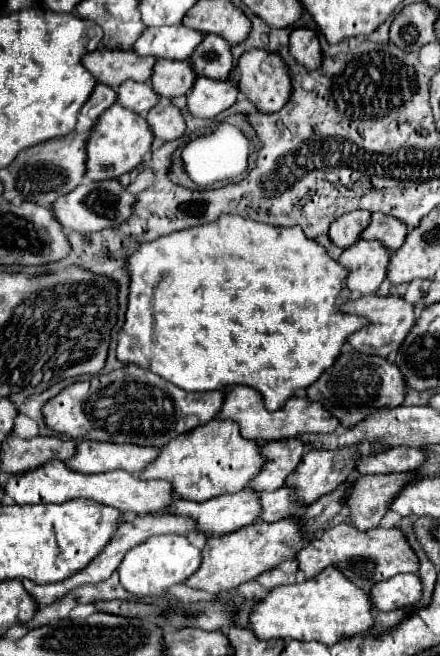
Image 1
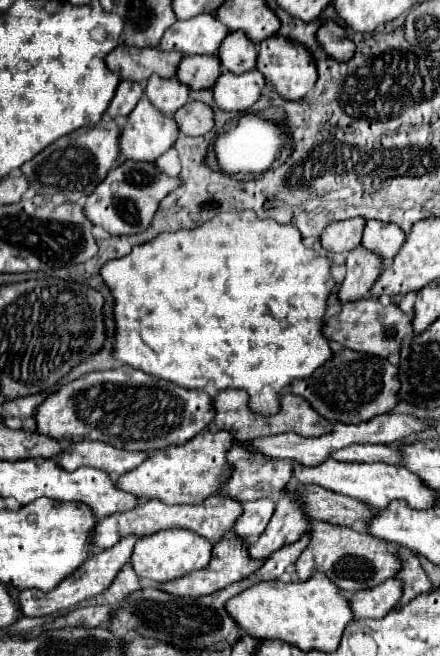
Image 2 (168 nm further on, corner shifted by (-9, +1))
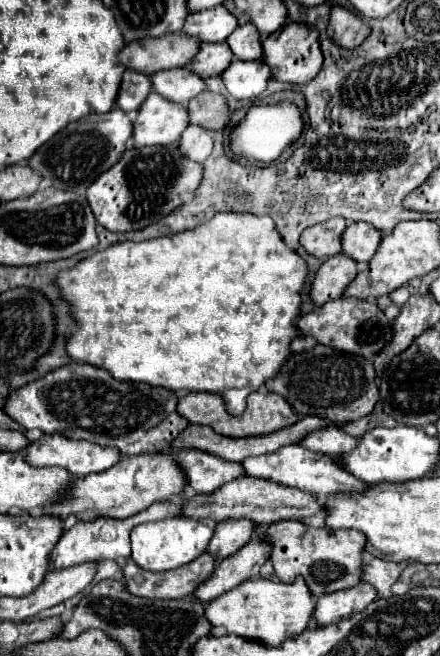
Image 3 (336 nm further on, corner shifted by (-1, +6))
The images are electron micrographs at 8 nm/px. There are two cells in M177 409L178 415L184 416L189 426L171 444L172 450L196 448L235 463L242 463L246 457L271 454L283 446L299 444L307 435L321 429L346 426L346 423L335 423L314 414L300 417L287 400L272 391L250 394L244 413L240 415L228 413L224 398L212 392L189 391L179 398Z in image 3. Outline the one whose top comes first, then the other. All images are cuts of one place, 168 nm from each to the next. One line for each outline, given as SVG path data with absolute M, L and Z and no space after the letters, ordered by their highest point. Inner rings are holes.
M256 391L247 398L247 406L243 414L228 413L226 401L219 394L212 392L188 392L178 402L178 415L184 416L189 425L204 425L210 427L222 436L232 438L246 438L248 436L264 436L271 432L281 431L293 424L297 424L300 415L294 412L289 402L275 392Z
M309 414L309 416L300 417L297 424L281 429L281 431L271 432L270 434L266 434L264 436L248 436L246 438L236 439L231 436L222 436L222 434L218 434L218 432L215 432L215 430L210 427L192 424L186 428L186 431L182 431L181 435L178 435L175 442L171 444L171 447L172 450L196 448L198 450L211 452L214 455L221 456L223 460L242 463L246 457L271 454L271 452L276 452L279 448L283 448L283 446L299 444L300 441L305 440L307 435L310 435L318 430L329 427L343 429L345 426L346 423L335 423L332 420L327 420L326 417Z

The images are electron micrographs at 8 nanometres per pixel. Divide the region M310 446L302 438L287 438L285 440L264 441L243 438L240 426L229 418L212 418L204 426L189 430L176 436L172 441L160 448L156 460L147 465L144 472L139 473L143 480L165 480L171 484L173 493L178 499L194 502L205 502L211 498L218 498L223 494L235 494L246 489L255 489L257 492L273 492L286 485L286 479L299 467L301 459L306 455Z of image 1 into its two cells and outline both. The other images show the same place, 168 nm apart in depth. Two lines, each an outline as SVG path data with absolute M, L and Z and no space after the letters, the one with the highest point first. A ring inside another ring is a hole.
M212 418L204 426L189 430L176 436L172 441L160 448L156 460L147 465L144 472L139 473L143 480L165 480L171 484L173 493L178 499L186 499L194 502L205 502L211 498L218 498L223 494L235 494L251 488L251 481L260 474L262 467L265 467L266 457L264 456L264 444L266 441L243 438L240 426L229 418Z
M302 438L266 441L264 444L265 467L251 481L251 488L257 492L273 492L286 485L286 479L299 467L301 459L310 446Z

